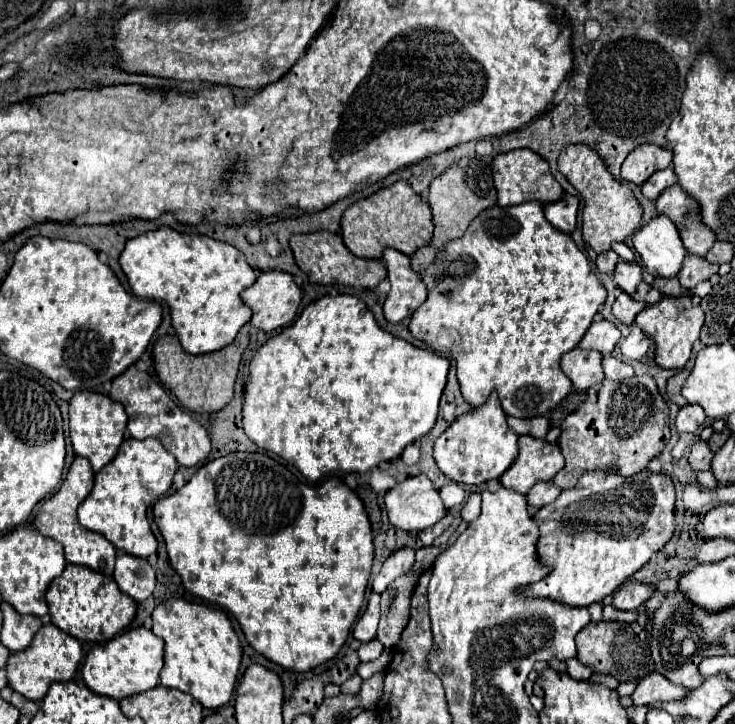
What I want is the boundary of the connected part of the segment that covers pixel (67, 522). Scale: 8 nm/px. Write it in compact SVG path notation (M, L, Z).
M76 456L60 490L54 496L50 496L38 510L38 514L34 518L34 526L38 528L40 534L54 538L56 542L60 542L64 546L64 554L66 554L68 562L88 566L104 576L112 576L114 562L116 562L116 548L102 534L96 534L96 532L80 526L78 516L76 516L76 510L82 504L82 500L90 494L92 484L94 484L94 472L90 468L90 462L82 456Z

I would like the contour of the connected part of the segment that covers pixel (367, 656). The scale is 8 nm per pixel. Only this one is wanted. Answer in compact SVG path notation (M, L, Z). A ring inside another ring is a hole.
M370 640L370 644L362 644L360 650L358 650L358 656L360 656L360 662L372 662L376 660L380 654L382 654L384 646L378 642L378 640Z

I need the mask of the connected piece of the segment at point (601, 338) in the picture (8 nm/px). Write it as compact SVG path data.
M596 318L590 324L588 332L584 334L584 338L580 340L578 346L582 350L598 350L602 354L610 354L614 350L614 346L618 344L620 336L622 336L620 330L612 322L604 320L604 318Z

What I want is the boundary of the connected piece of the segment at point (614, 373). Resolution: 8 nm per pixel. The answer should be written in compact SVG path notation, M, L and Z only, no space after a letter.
M604 356L602 366L604 366L606 378L610 378L610 380L628 380L634 376L634 370L630 364L626 364L618 358L612 358L612 356Z

